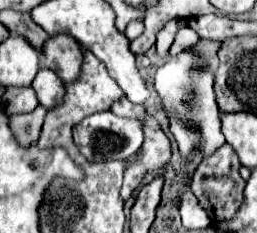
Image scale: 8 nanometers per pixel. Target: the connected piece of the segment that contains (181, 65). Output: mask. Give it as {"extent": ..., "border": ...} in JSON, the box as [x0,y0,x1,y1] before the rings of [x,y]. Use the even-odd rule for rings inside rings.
{"extent":[155,53,225,155],"border":[[[179,53],[171,57],[167,63],[163,63],[155,73],[155,89],[159,93],[159,99],[165,111],[173,111],[173,115],[187,119],[189,125],[197,125],[201,129],[203,139],[201,139],[199,149],[203,151],[203,155],[211,155],[217,147],[225,143],[225,137],[221,133],[219,109],[217,109],[215,93],[213,93],[213,73],[211,69],[199,69],[199,59],[195,55]],[[185,95],[191,95],[191,105],[183,101]]]}

